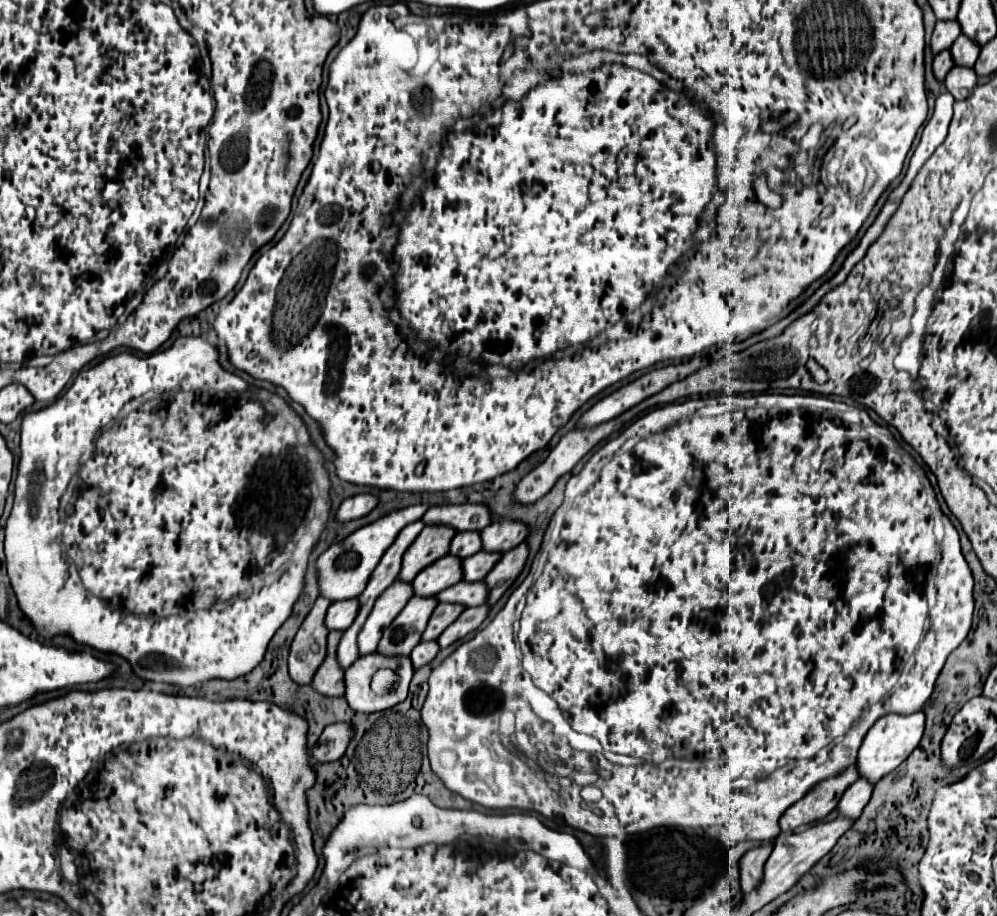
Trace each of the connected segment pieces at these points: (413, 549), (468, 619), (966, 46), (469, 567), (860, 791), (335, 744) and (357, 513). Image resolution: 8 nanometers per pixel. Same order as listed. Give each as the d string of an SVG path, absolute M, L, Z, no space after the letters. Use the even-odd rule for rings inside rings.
M423 528L421 534L415 538L415 542L407 548L403 556L403 566L397 580L413 582L413 578L423 568L427 568L429 564L445 556L451 536L455 536L451 528Z
M487 604L477 606L477 608L465 608L461 612L461 616L449 628L445 628L445 632L437 638L439 648L447 648L449 644L453 644L453 642L465 638L469 632L477 630L481 626L481 622L485 620L487 612L489 612L489 606Z
M961 34L951 46L951 56L957 66L973 66L979 56L979 50L981 48L973 40L967 40L967 36Z
M477 552L475 556L465 558L463 560L463 580L465 582L483 580L499 558L501 558L501 554L489 554L489 552Z
M859 778L855 784L851 784L845 790L843 798L837 804L837 814L843 816L843 818L849 818L849 820L859 818L865 804L867 804L867 800L871 798L871 792L873 792L873 786Z
M331 724L323 730L319 742L315 744L311 756L315 762L335 762L345 754L353 730L347 724Z
M357 494L351 496L347 500L343 500L335 512L335 518L339 522L351 522L357 518L363 518L365 514L369 514L377 504L377 498L371 494Z

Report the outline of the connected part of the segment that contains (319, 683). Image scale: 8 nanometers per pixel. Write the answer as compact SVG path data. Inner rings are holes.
M329 632L327 636L327 656L319 670L313 676L311 686L323 694L323 696L343 696L343 672L339 672L339 666L335 664L335 648L339 642L341 632Z

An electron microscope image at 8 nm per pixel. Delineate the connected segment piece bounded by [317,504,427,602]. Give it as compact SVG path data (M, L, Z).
M417 504L417 506L409 506L403 510L395 510L359 530L355 530L353 534L349 534L343 542L331 544L319 558L317 558L317 584L319 584L319 596L331 600L331 602L339 602L339 600L349 600L349 598L357 598L363 588L367 586L367 580L371 576L371 572L375 570L375 566L379 564L381 556L385 554L385 550L393 544L395 536L411 522L421 520L421 516L425 514L427 506L425 504Z

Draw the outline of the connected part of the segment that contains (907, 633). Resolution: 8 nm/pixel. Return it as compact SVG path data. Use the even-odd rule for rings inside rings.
M761 393L760 397L759 395L752 395L752 397L728 395L725 400L721 397L708 397L687 399L683 403L670 403L639 418L632 426L634 434L641 432L645 440L642 436L639 442L634 438L622 444L625 436L612 442L608 441L591 457L579 474L569 479L564 492L564 502L552 516L539 550L548 553L541 576L534 576L533 584L533 576L530 573L523 581L529 582L530 585L525 587L522 582L501 609L506 610L507 616L499 616L499 620L493 620L493 624L479 630L471 640L463 642L429 676L429 694L423 704L421 718L423 724L429 728L431 768L451 792L457 792L463 798L481 804L485 808L521 808L521 810L539 812L545 818L551 818L551 812L555 816L561 814L565 818L565 824L589 832L593 836L637 834L657 826L685 826L685 828L703 828L707 834L710 833L709 836L723 842L724 848L729 848L730 845L744 840L759 842L759 840L777 838L781 814L791 804L795 804L803 794L807 794L813 786L817 786L827 778L839 776L843 770L855 764L857 750L867 730L879 718L887 714L909 716L923 708L923 704L933 692L935 680L947 656L967 638L971 630L971 618L975 606L973 600L975 582L969 564L961 554L959 534L955 526L945 526L945 538L941 544L941 562L937 566L937 573L929 573L931 560L935 560L939 552L939 544L935 546L933 526L929 526L929 522L944 521L947 524L947 520L950 519L942 512L933 487L922 467L900 446L887 427L873 422L867 414L865 414L865 424L863 422L849 424L841 418L845 412L861 412L861 410L851 406L847 408L844 403L832 400L829 408L831 411L817 404L805 406L809 400L819 400L819 398L797 394ZM930 584L937 586L937 604L931 608L931 612L927 607L927 596L925 596L926 586ZM515 597L526 597L524 609L522 602L523 616L520 618L521 628L519 628L523 666L521 666L521 652L511 652L511 638L515 632L511 622L515 620L515 611L512 610L513 607L515 609ZM523 668L531 674L533 684L543 692L547 692L559 704L559 710L569 720L571 728L577 730L571 732L571 736L567 736L575 750L599 752L609 762L615 764L641 764L643 760L633 758L637 754L667 754L667 758L657 764L643 762L641 766L617 766L617 770L597 770L599 780L595 782L595 786L601 788L603 798L593 804L579 802L571 806L573 798L563 798L559 792L549 788L547 782L539 780L535 772L531 772L531 768L527 768L527 764L519 756L513 758L513 752L507 752L507 748L503 748L501 744L499 738L501 712L509 708L517 708L511 712L519 712L521 708L527 708L525 698L519 696L517 692L519 682L523 680L521 676ZM901 684L905 686L901 686L901 690L897 690L897 696L893 696L891 688Z

